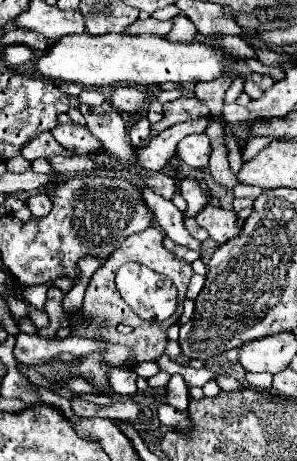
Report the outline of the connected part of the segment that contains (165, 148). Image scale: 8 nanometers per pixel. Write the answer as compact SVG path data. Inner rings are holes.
M202 117L202 119L178 123L166 131L162 131L146 147L136 149L138 163L142 163L142 167L146 167L148 171L160 171L166 165L166 161L176 153L176 145L180 139L184 139L190 133L204 133L204 129L208 125L210 125L210 117Z

